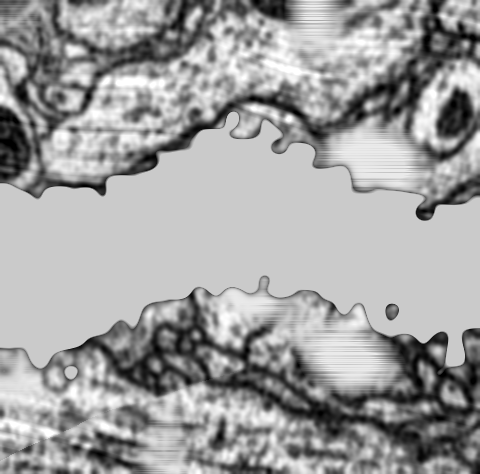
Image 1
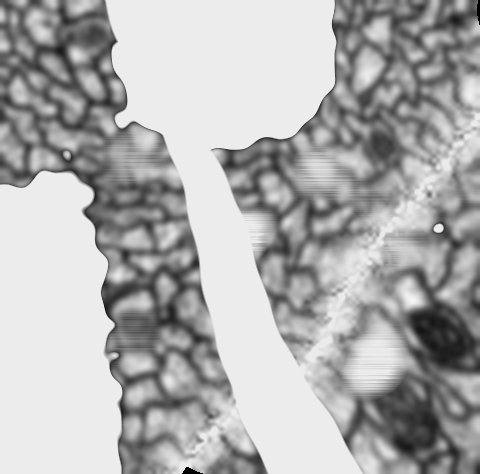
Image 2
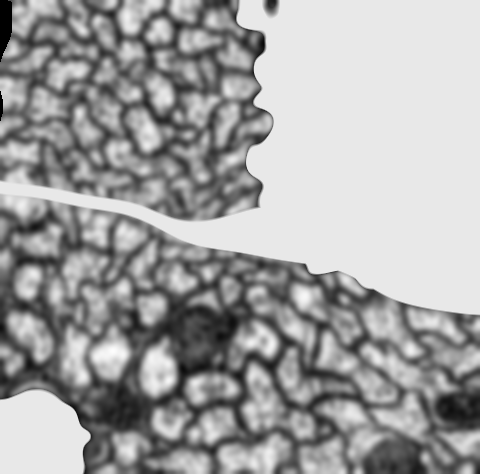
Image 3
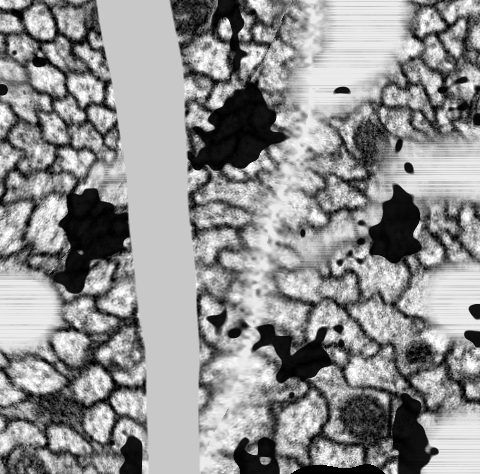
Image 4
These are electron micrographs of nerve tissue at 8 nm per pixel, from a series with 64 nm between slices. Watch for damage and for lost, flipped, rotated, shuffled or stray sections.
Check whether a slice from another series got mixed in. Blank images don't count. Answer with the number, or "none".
1

